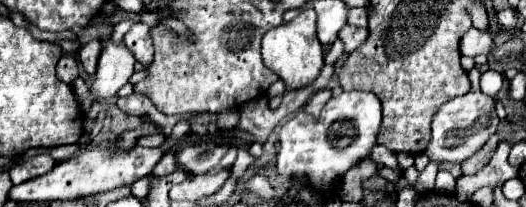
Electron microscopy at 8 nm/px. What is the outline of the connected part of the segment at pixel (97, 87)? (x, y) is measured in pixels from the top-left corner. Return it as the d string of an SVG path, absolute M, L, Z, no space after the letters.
M106 24L100 30L100 38L104 40L104 48L98 60L98 70L90 84L92 102L106 102L116 96L118 90L128 82L134 74L134 56L124 44L114 44L110 40L112 28Z

